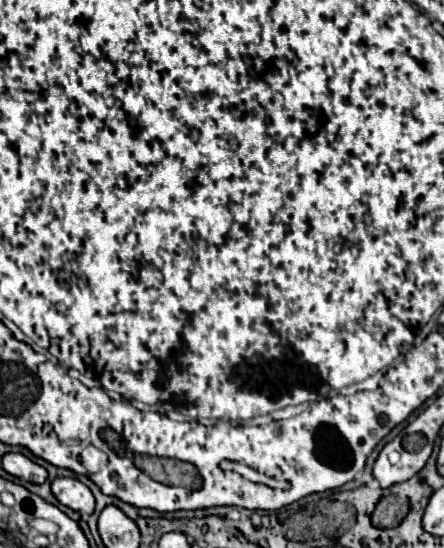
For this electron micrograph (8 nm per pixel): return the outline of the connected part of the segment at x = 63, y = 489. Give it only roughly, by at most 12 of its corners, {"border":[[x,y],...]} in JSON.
{"border":[[54,479],[52,493],[80,515],[94,513],[94,495],[78,479]]}

